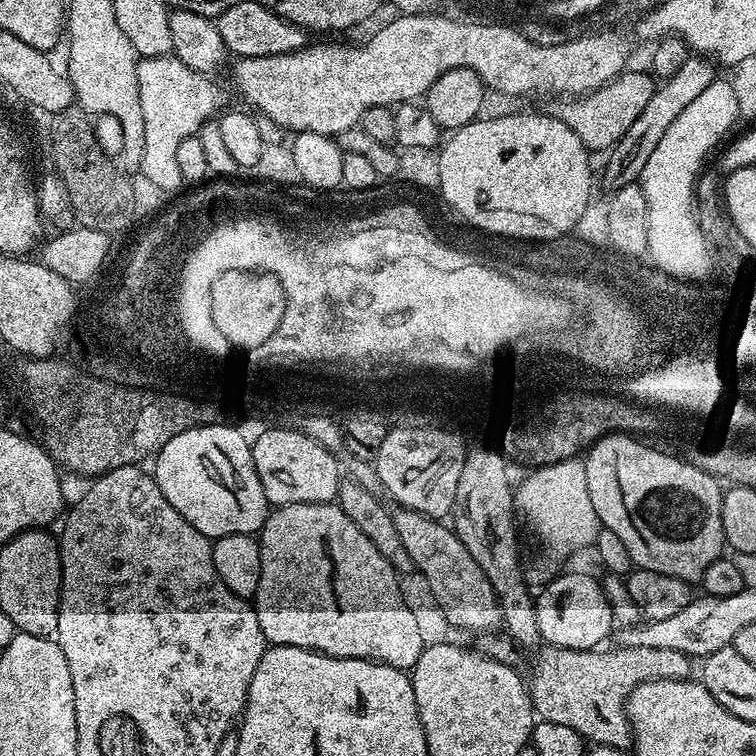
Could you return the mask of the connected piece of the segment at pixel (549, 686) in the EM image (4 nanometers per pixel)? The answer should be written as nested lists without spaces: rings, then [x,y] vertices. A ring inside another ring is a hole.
[[[541,647],[541,652],[536,656],[536,665],[532,668],[528,692],[532,696],[532,709],[539,719],[558,722],[558,726],[570,726],[570,730],[593,745],[605,744],[628,750],[632,748],[628,695],[647,680],[685,679],[691,673],[688,671],[693,661],[674,649],[611,647],[603,650]]]

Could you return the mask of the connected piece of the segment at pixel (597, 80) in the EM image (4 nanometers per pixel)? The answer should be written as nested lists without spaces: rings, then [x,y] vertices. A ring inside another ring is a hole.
[[[397,15],[397,20],[392,20],[389,24],[384,24],[376,33],[373,34],[372,40],[368,40],[365,44],[360,44],[357,48],[351,48],[348,44],[315,44],[309,43],[307,46],[299,48],[297,52],[287,52],[286,54],[274,54],[266,58],[240,58],[235,61],[236,65],[232,68],[232,76],[236,79],[236,84],[240,87],[240,96],[251,106],[259,115],[270,118],[274,122],[278,122],[278,126],[287,130],[289,133],[297,132],[317,132],[323,136],[336,137],[338,133],[345,132],[359,125],[362,114],[366,114],[366,110],[370,110],[374,106],[401,105],[405,102],[416,102],[423,97],[425,92],[430,90],[430,86],[434,86],[434,82],[438,78],[442,78],[442,74],[446,74],[446,70],[454,70],[455,68],[473,68],[482,78],[482,82],[489,89],[492,88],[496,92],[501,92],[504,96],[560,96],[559,98],[575,98],[578,96],[586,96],[588,93],[598,90],[602,86],[606,86],[612,79],[620,75],[624,64],[628,60],[628,48],[623,44],[621,37],[614,34],[604,32],[601,36],[580,36],[577,40],[565,39],[563,43],[558,45],[540,45],[530,41],[517,31],[515,27],[506,25],[492,24],[488,28],[464,27],[460,24],[451,24],[447,20],[437,20],[432,16],[408,17]]]

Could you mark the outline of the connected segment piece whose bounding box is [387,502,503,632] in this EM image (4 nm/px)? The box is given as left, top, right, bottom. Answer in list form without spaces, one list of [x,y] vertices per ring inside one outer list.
[[[395,502],[387,509],[413,567],[416,570],[418,568],[426,580],[435,602],[447,615],[447,622],[458,628],[478,632],[499,629],[503,623],[503,615],[493,584],[458,538],[455,529],[449,525],[444,526],[444,522],[435,517],[423,515]]]

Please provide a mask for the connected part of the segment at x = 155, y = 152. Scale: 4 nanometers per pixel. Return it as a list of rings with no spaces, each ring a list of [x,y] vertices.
[[[171,54],[146,56],[140,60],[138,94],[142,98],[146,143],[142,146],[138,172],[160,192],[176,194],[185,187],[182,173],[176,169],[174,153],[185,138],[197,135],[200,127],[209,123],[221,111],[220,88],[214,81],[212,76],[204,76],[198,70],[192,70]]]

